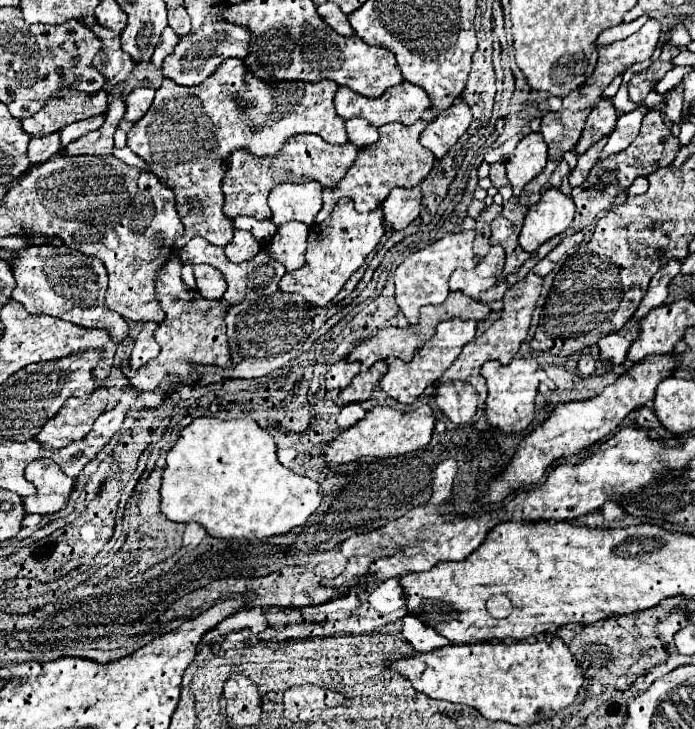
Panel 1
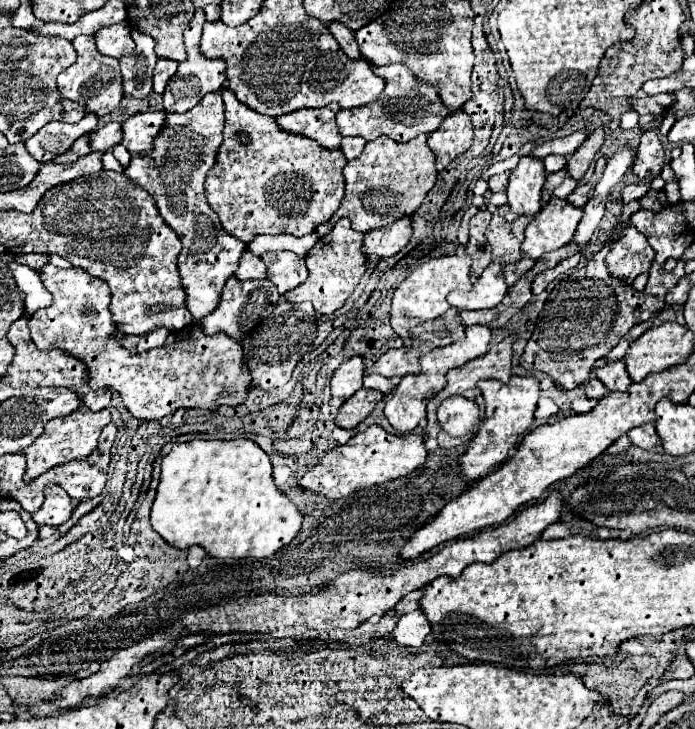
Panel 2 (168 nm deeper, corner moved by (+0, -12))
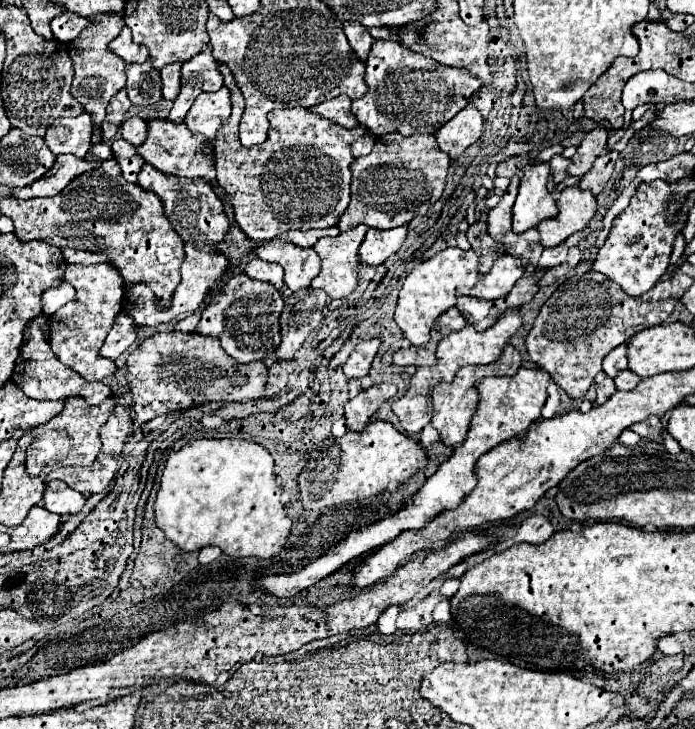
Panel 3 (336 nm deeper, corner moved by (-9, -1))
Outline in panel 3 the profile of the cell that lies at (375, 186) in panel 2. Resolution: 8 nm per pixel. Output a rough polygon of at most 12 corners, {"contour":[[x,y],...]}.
{"contour":[[434,135],[378,137],[352,161],[340,231],[426,215],[450,159]]}

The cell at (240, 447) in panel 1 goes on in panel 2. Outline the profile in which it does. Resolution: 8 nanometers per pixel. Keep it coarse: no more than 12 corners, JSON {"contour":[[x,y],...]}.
{"contour":[[251,440],[163,458],[151,526],[177,550],[271,558],[303,514]]}

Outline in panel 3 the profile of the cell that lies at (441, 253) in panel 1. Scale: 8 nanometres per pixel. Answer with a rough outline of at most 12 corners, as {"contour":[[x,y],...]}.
{"contour":[[448,247],[404,279],[394,321],[426,345],[478,281],[478,255]]}

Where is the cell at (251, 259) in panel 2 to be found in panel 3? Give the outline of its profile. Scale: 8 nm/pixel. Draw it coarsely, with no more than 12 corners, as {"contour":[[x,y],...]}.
{"contour":[[252,257],[244,273],[282,287],[284,271],[278,263]]}

